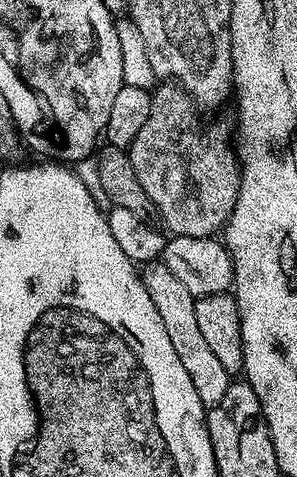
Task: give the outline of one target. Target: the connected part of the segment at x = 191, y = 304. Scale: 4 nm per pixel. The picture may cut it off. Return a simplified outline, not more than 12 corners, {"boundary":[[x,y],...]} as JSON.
{"boundary":[[161,262],[141,272],[147,299],[204,409],[233,378],[197,326],[197,297]]}

